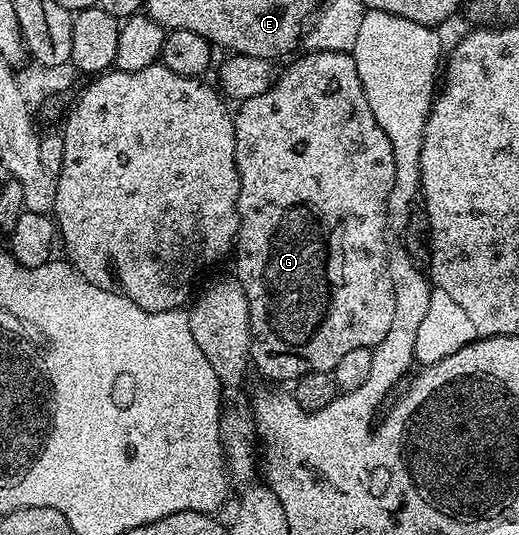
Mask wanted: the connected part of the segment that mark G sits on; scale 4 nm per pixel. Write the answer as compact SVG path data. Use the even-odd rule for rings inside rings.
M305 51L305 56L297 55L291 61L292 65L284 73L277 75L273 79L272 85L266 90L266 94L258 94L249 100L239 101L238 107L234 112L234 134L236 135L236 165L240 175L240 197L238 198L238 210L240 211L240 229L236 232L234 241L234 257L236 256L235 279L239 280L242 290L248 299L250 306L250 330L252 331L252 354L250 357L254 368L257 368L262 375L268 380L289 380L295 382L301 376L311 372L332 372L338 366L340 359L344 357L349 350L358 350L359 348L376 347L382 338L386 338L387 332L390 331L390 322L394 322L394 290L390 282L388 273L388 247L384 232L388 228L388 199L390 190L394 190L394 150L390 150L390 138L386 138L386 133L382 131L382 126L374 118L374 110L370 110L370 102L366 102L366 90L362 90L362 78L358 78L358 66L354 62L351 52L317 52Z

